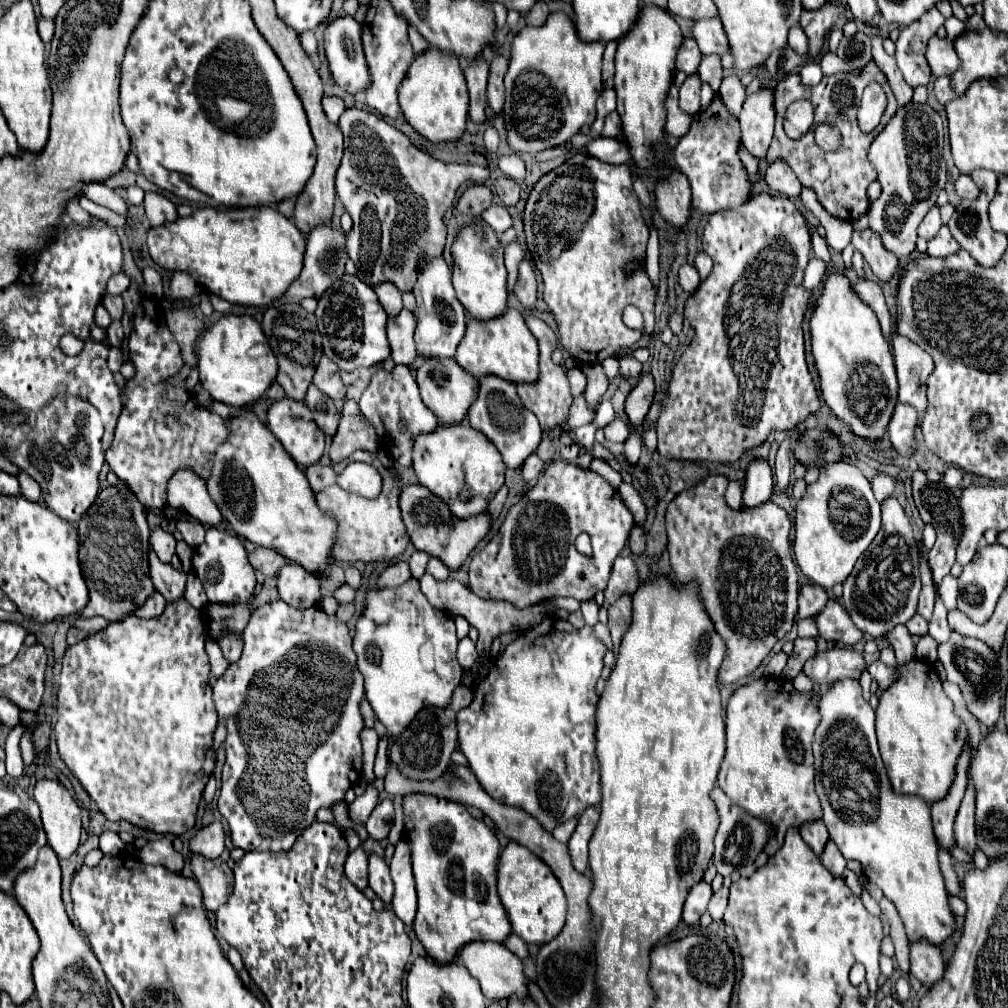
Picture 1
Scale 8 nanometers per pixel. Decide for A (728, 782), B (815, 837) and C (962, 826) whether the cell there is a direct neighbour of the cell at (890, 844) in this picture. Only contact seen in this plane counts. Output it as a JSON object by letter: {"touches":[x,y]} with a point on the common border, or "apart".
{"A":{"touches":[813,761]},"B":{"touches":[826,829]},"C":"apart"}

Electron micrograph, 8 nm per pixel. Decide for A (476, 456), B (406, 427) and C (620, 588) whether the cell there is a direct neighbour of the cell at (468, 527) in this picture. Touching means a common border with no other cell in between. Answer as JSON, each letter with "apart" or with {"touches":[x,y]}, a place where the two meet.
{"A":{"touches":[447,505]},"B":"apart","C":"apart"}

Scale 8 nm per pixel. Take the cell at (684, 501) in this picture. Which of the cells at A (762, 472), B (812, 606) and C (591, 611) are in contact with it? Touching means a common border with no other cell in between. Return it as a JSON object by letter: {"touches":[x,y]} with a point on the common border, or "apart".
{"A":{"touches":[755,507]},"B":{"touches":[797,600]},"C":"apart"}

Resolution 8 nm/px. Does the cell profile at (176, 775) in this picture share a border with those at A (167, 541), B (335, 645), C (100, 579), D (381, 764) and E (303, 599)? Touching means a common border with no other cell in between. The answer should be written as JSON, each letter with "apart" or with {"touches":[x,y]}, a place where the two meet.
{"A":"apart","B":{"touches":[215,704]},"C":{"touches":[121,619]},"D":"apart","E":"apart"}

